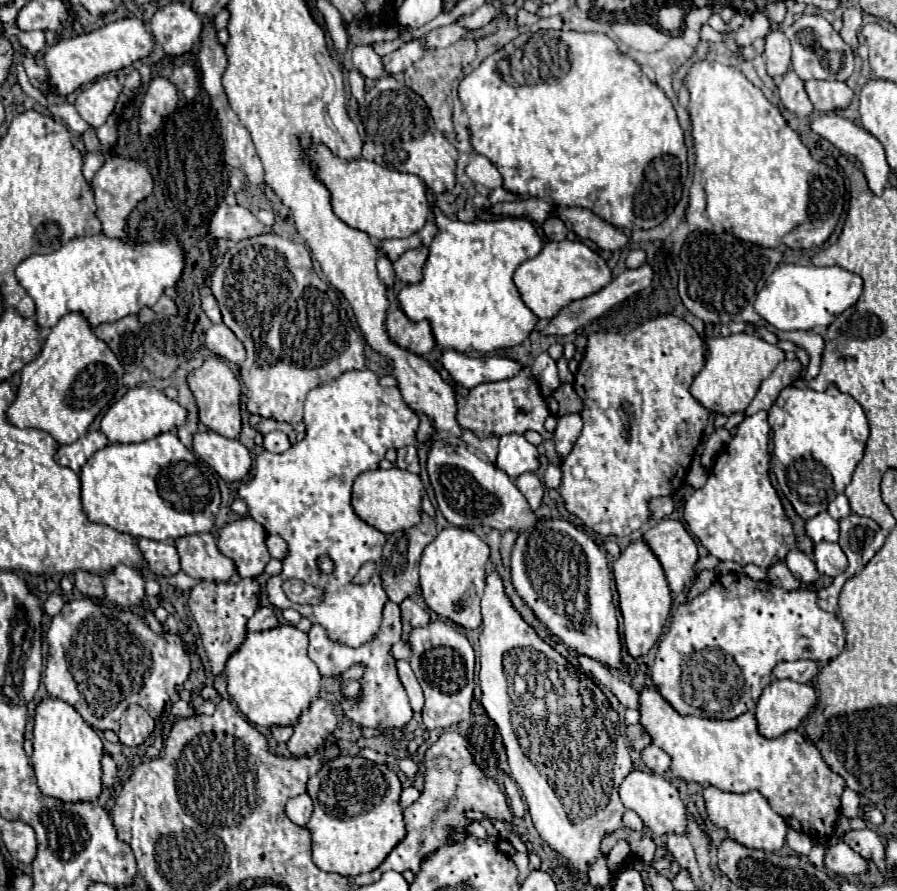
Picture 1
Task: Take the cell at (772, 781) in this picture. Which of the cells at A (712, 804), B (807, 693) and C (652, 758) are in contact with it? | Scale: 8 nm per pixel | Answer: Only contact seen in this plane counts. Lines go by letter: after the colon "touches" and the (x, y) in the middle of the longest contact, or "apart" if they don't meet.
A: touches (747, 792)
B: touches (766, 736)
C: touches (667, 753)

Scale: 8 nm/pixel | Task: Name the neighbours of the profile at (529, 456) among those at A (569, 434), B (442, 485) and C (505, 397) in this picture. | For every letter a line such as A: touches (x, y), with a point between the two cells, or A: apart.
A: apart
B: touches (504, 471)
C: touches (511, 432)

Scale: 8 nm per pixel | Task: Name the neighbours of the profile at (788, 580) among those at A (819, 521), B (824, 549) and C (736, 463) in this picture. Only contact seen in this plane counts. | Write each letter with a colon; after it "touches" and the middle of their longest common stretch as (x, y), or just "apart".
A: apart
B: apart
C: touches (775, 564)

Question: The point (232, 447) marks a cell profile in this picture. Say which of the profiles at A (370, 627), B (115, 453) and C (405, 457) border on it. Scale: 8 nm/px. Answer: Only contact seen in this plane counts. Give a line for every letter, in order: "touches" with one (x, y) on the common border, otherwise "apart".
A: touches (244, 480)
B: touches (203, 460)
C: apart

